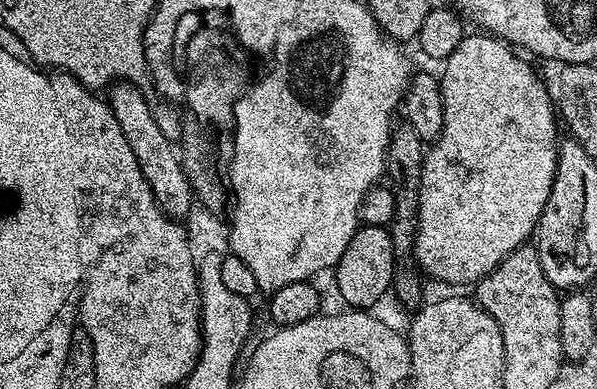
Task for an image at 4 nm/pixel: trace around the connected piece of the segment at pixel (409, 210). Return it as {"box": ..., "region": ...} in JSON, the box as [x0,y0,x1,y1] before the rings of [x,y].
{"box":[385,124,425,308],"region":[[[406,124],[396,125],[391,131],[391,139],[387,145],[387,169],[385,178],[395,191],[395,218],[389,227],[391,239],[395,245],[395,261],[399,263],[395,268],[395,279],[391,282],[393,298],[405,305],[415,308],[424,301],[423,286],[419,283],[420,275],[416,267],[403,266],[403,262],[411,262],[415,248],[415,233],[419,223],[419,177],[423,167],[425,143],[419,133]]]}

